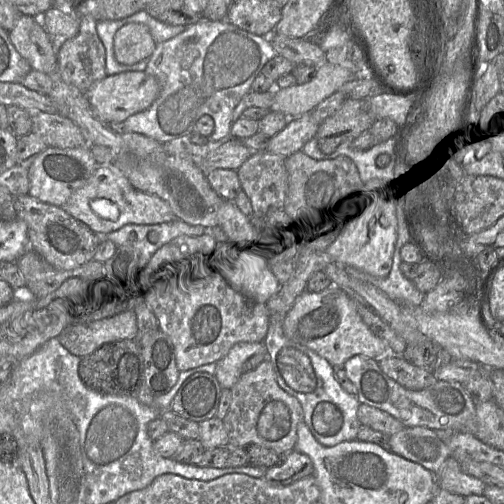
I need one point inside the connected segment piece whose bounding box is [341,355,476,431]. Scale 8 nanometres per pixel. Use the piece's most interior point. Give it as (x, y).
(444, 405)

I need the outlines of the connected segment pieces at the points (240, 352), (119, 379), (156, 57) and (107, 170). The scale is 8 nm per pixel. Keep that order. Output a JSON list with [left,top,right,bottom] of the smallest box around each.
[[215,342,267,389],[79,338,146,397],[125,19,276,143],[62,164,177,235]]

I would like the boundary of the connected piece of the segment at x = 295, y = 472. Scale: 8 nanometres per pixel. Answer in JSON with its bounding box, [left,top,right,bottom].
[264,450,314,486]

